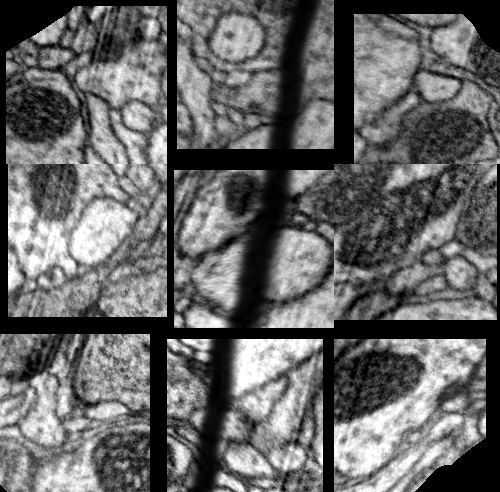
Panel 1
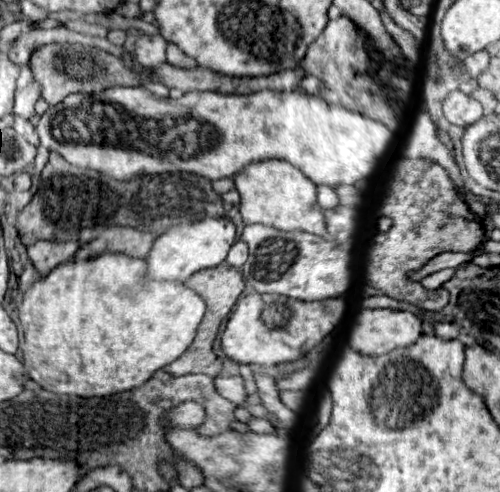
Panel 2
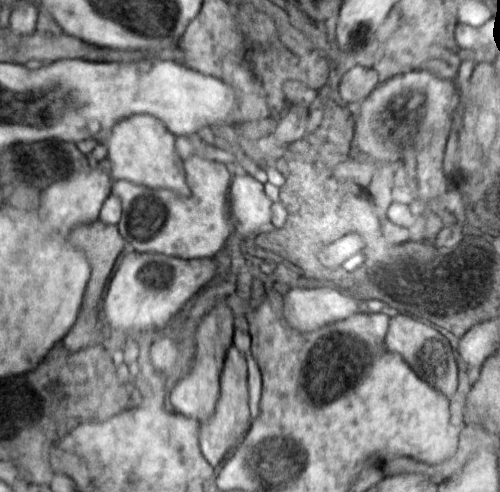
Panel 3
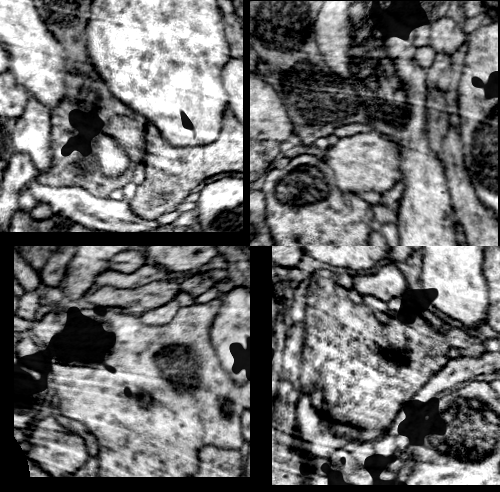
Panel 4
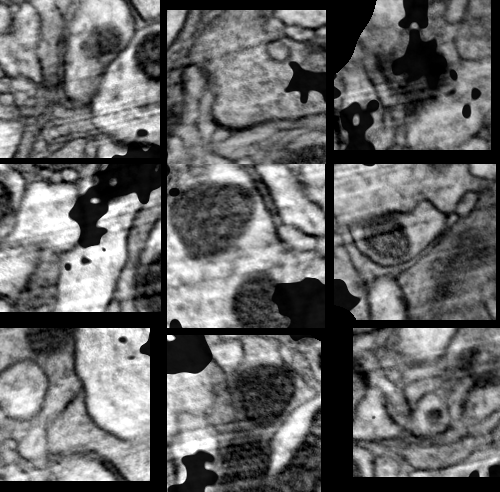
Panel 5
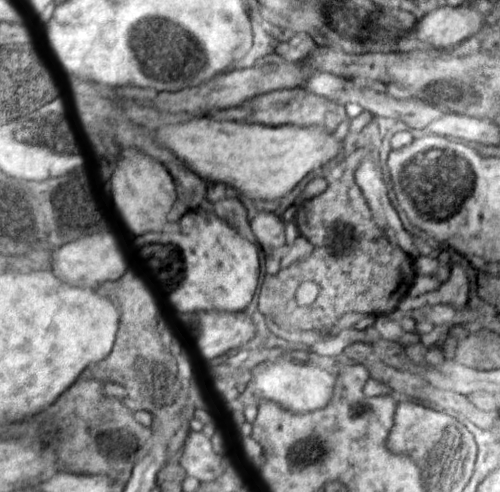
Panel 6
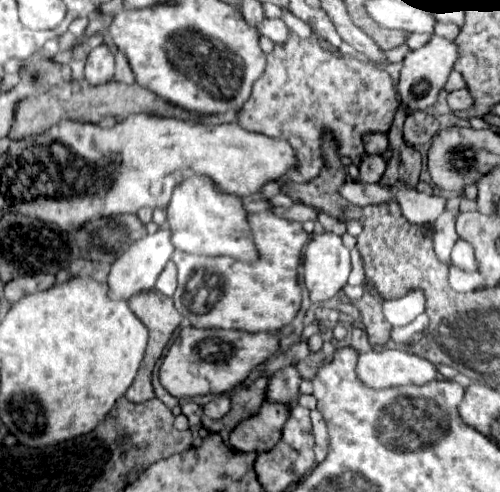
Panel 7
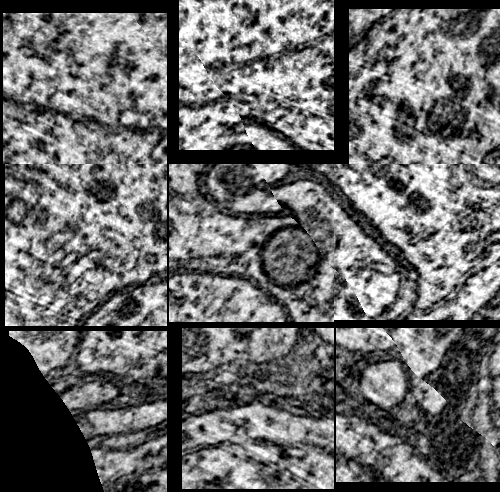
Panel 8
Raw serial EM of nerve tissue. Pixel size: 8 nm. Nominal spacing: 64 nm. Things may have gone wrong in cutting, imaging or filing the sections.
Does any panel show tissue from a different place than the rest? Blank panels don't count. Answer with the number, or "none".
8

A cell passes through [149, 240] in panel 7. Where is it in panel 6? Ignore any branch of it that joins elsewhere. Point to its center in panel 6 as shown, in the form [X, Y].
[103, 258]

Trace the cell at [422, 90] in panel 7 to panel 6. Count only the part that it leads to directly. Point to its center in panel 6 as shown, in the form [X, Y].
[448, 26]

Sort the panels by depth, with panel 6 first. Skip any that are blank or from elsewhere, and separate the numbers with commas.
6, 4, 1, 5, 2, 3, 7

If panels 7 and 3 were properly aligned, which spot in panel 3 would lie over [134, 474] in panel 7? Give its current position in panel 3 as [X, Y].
[64, 427]

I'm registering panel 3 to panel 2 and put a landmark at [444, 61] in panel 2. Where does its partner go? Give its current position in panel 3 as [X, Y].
[344, 46]

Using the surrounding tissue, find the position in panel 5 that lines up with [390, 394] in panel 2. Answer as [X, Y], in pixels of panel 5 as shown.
[270, 309]

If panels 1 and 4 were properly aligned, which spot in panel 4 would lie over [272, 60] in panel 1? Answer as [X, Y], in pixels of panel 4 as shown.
[142, 150]

